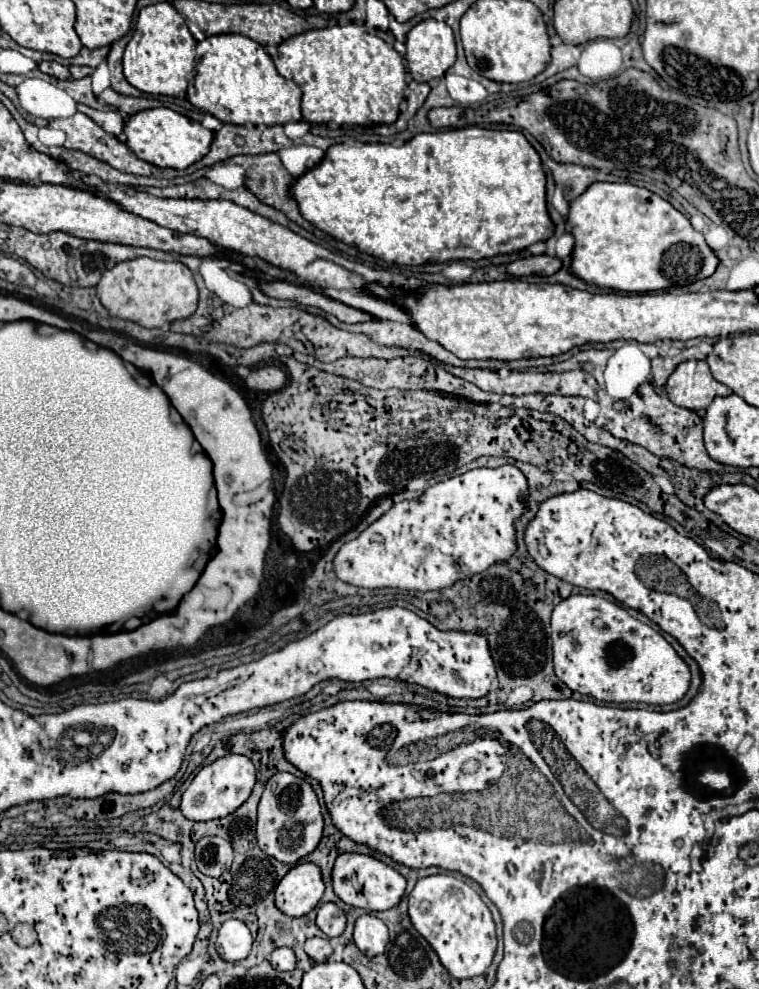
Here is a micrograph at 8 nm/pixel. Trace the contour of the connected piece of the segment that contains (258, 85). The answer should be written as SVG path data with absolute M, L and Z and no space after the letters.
M212 35L198 43L196 75L188 85L188 101L222 123L286 125L290 121L302 121L300 99L300 87L284 79L262 45L246 35Z

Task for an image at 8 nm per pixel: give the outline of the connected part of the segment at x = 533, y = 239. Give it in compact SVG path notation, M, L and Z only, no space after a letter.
M464 127L464 129L448 129L448 131L436 131L436 133L418 133L410 141L406 141L402 147L394 145L332 145L328 147L324 159L308 169L304 175L296 177L290 195L296 199L300 215L312 223L316 229L336 237L338 241L356 247L362 253L368 253L376 259L384 259L388 263L398 263L398 265L422 265L422 263L444 263L444 261L462 261L462 259L484 259L484 257L494 257L502 253L514 253L522 251L524 247L546 241L554 225L548 217L546 211L546 175L542 171L542 161L534 147L526 141L526 137L520 131L494 131L494 129L480 129L480 127Z

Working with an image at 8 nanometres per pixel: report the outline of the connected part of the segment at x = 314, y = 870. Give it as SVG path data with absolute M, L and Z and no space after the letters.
M300 863L292 867L274 891L276 907L288 917L308 915L324 893L324 881L320 867L312 863Z

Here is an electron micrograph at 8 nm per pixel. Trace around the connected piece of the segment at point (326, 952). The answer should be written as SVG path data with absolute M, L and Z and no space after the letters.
M312 937L306 941L304 951L308 953L308 957L316 963L326 961L332 955L332 945L328 943L328 939L320 939L320 937Z

